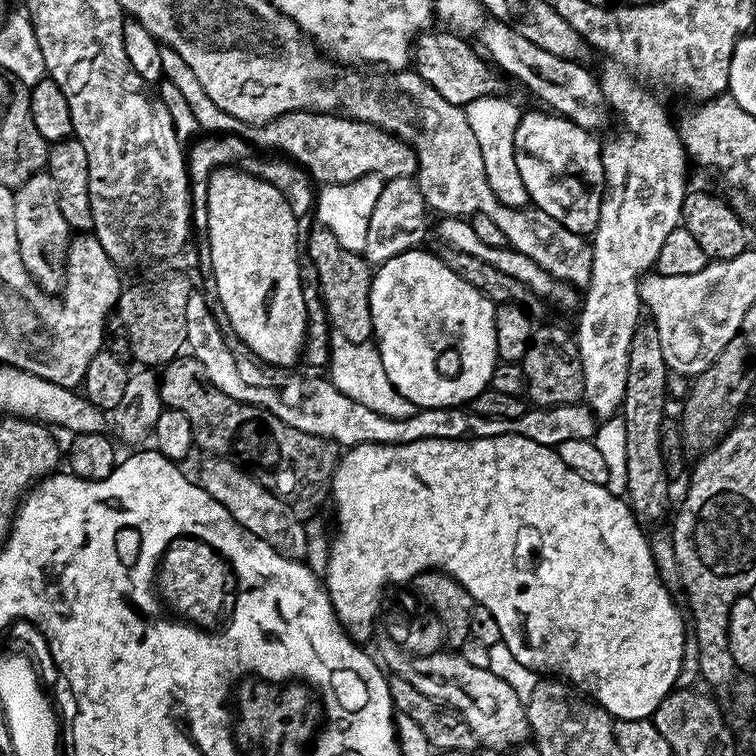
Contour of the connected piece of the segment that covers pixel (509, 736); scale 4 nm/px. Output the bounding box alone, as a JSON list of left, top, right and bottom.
[379,640,530,750]

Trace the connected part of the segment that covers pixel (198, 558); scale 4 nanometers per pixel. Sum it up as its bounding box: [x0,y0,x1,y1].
[158,536,237,630]

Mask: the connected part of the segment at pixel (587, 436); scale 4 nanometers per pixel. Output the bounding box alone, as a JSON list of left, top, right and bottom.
[186,291,598,449]

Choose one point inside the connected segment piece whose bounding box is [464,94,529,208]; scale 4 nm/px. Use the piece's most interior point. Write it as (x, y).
(495, 121)

